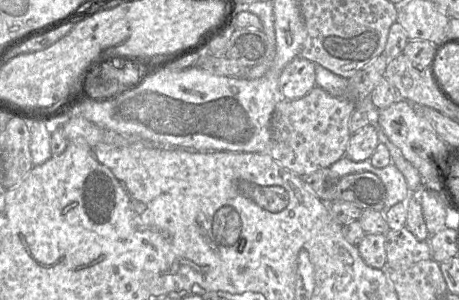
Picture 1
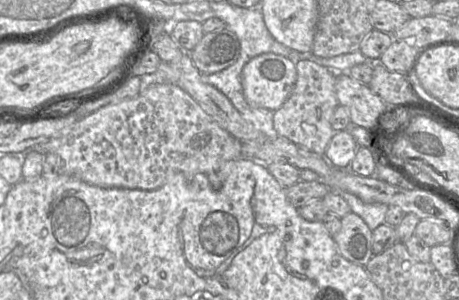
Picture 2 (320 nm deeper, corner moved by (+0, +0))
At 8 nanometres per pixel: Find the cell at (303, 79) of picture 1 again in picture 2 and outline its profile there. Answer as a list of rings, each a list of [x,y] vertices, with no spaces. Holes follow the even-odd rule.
[[[264,53],[243,67],[241,82],[246,102],[255,108],[275,111],[291,94],[297,80],[293,60],[274,53]]]

